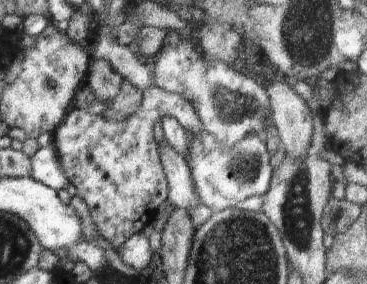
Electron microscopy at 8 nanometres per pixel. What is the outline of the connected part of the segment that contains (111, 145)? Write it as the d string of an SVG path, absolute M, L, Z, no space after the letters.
M152 84L143 90L139 109L128 118L121 121L106 120L102 114L91 114L71 108L52 134L55 151L66 178L74 184L76 195L80 196L89 208L96 230L108 240L113 249L118 250L128 238L140 233L143 225L148 224L149 220L154 221L166 204L168 185L152 130L154 123L162 120L166 114L166 102L186 102L186 99L183 95L167 93Z

